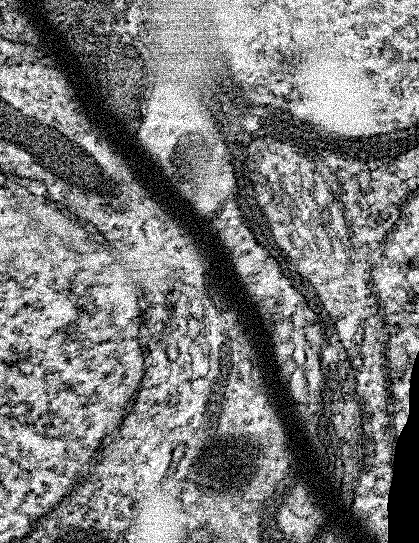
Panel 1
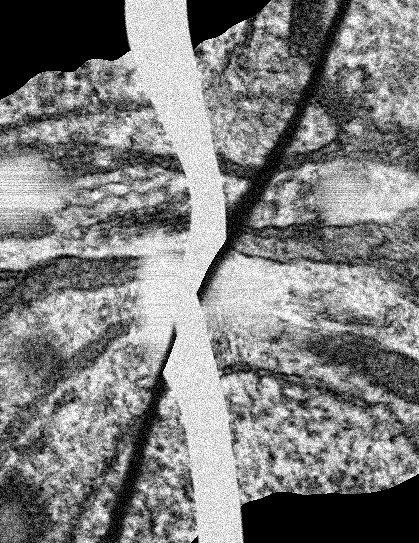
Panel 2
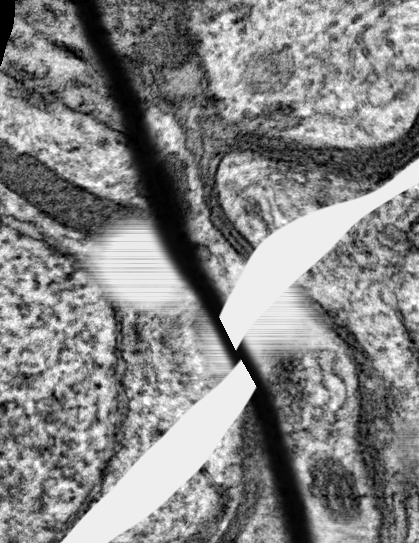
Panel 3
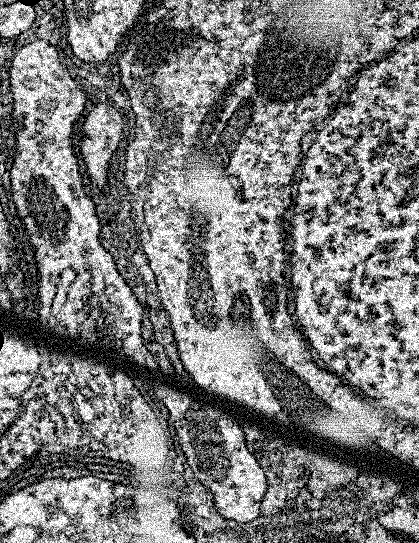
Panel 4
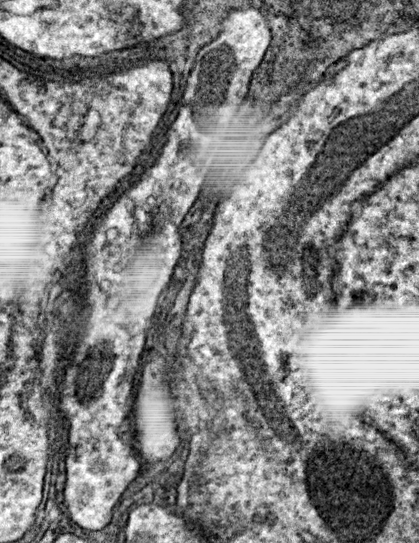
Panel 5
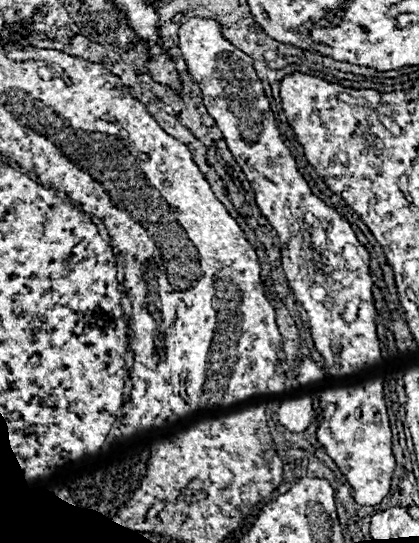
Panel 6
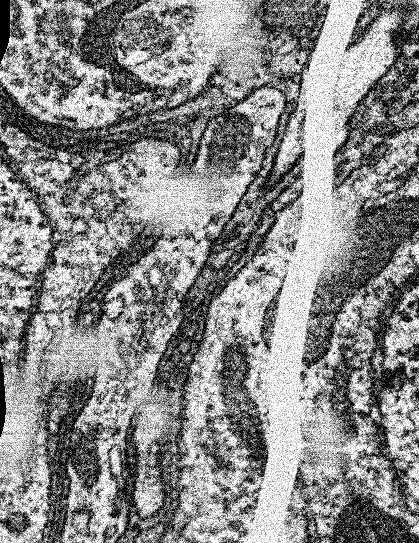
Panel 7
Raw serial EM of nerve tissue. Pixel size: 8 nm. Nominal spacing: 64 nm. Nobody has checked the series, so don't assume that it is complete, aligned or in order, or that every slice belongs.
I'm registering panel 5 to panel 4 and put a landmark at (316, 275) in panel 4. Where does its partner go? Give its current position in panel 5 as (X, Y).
(357, 280)

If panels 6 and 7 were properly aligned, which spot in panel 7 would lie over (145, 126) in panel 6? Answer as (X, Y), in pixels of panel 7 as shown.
(344, 195)

